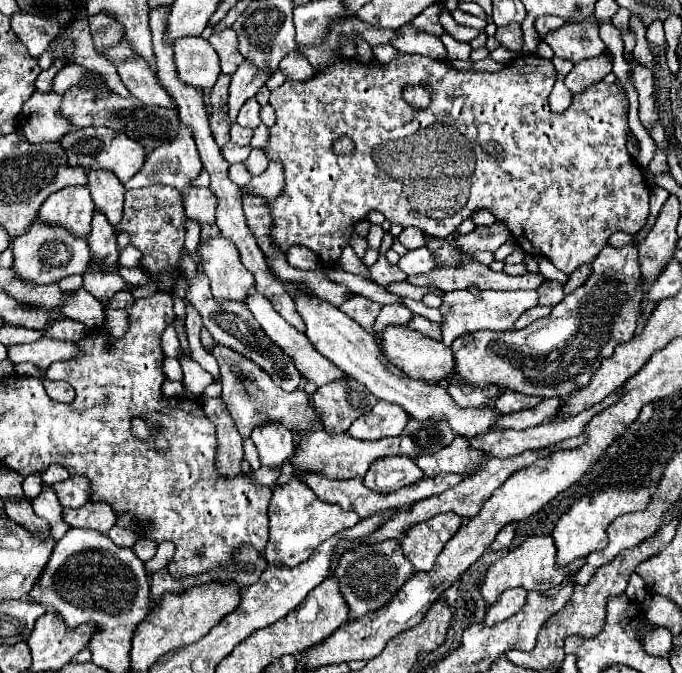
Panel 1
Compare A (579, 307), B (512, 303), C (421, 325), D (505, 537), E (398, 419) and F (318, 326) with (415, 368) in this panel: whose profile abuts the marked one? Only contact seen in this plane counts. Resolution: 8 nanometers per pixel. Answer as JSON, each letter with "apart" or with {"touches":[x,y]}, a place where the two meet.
{"A":{"touches":[455,363]},"B":{"touches":[445,344]},"C":{"touches":[423,333]},"D":"apart","E":"apart","F":{"touches":[402,369]}}

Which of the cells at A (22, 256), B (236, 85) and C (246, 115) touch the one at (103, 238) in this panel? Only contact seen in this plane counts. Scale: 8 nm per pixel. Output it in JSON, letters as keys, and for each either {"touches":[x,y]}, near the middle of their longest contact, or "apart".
{"A":{"touches":[90,248]},"B":"apart","C":"apart"}

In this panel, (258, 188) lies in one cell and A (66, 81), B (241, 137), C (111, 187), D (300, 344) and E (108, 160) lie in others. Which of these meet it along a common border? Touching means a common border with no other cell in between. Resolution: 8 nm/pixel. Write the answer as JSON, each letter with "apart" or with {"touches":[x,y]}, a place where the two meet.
{"A":"apart","B":"apart","C":"apart","D":"apart","E":"apart"}

